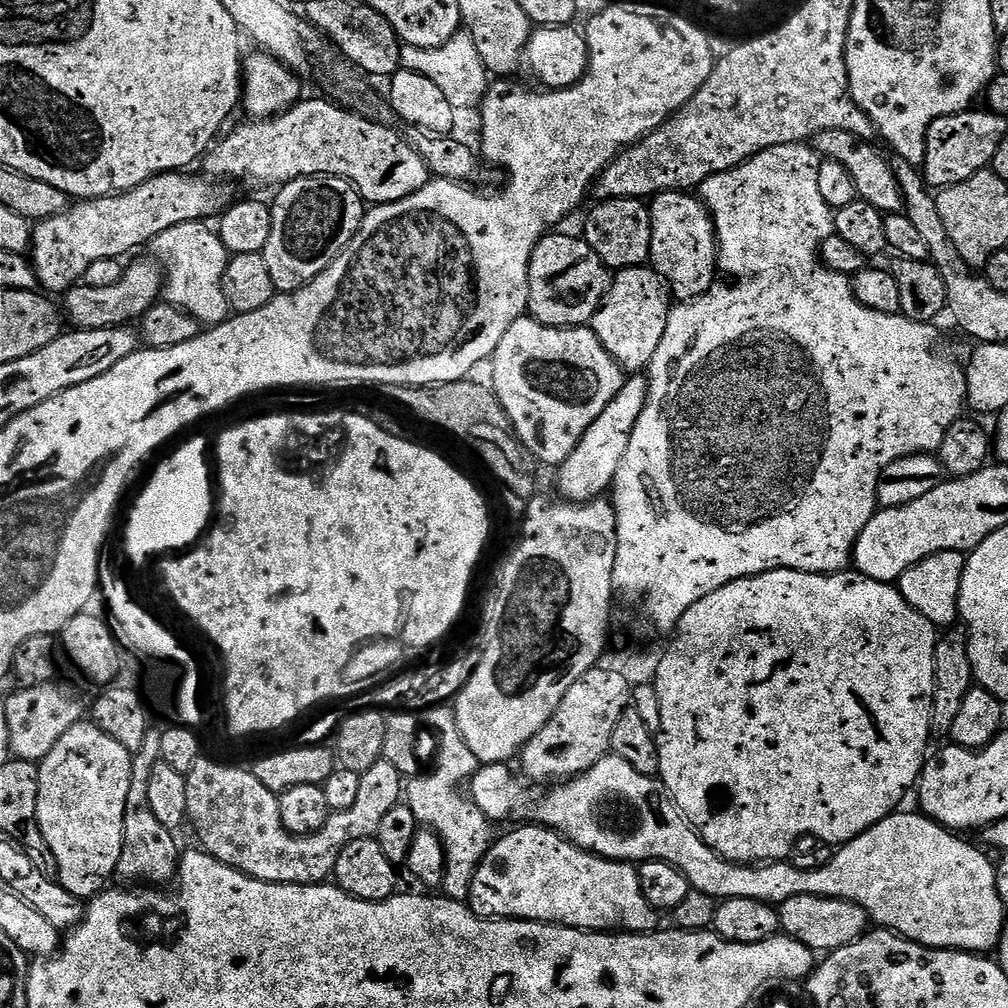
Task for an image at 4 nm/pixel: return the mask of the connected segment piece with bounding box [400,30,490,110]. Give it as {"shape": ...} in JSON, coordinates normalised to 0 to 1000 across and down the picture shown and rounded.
{"shape":[[[457,30],[448,36],[444,42],[434,48],[412,48],[401,44],[397,49],[397,65],[402,71],[414,71],[419,77],[427,77],[438,94],[446,100],[446,105],[453,109],[460,107],[475,108],[484,92],[486,72],[474,55],[474,46],[470,46],[470,38]]]}

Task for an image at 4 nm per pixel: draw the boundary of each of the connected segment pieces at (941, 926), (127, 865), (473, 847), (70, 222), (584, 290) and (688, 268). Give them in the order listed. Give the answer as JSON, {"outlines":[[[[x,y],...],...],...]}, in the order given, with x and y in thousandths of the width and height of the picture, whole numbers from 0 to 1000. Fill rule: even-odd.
{"outlines":[[[[609,748],[599,750],[585,764],[581,764],[576,770],[568,770],[566,774],[559,775],[558,780],[549,781],[545,790],[536,790],[528,798],[527,813],[531,816],[542,820],[551,821],[557,829],[560,829],[565,836],[571,837],[578,845],[585,845],[589,849],[598,849],[601,853],[614,853],[616,855],[638,855],[641,853],[656,853],[665,859],[674,861],[675,865],[683,873],[683,880],[688,884],[695,884],[702,887],[704,891],[711,895],[723,893],[724,891],[748,891],[752,895],[760,895],[767,899],[780,896],[784,891],[793,889],[818,889],[819,891],[831,891],[832,893],[842,893],[850,897],[856,905],[860,905],[862,914],[874,922],[887,925],[891,929],[898,929],[901,933],[906,933],[908,937],[914,937],[920,940],[947,940],[950,944],[967,944],[969,946],[980,946],[991,938],[994,919],[998,915],[998,902],[994,899],[994,891],[990,887],[990,875],[988,874],[988,857],[979,849],[981,846],[975,840],[967,841],[964,837],[959,837],[959,832],[953,831],[947,824],[941,823],[930,817],[919,809],[912,805],[897,806],[890,804],[877,813],[871,814],[867,819],[860,821],[855,827],[834,837],[826,844],[823,855],[819,859],[812,859],[808,863],[792,863],[784,855],[755,855],[752,857],[729,857],[726,853],[718,853],[710,844],[695,831],[694,826],[679,813],[678,806],[667,797],[667,792],[663,788],[663,783],[650,770],[633,768],[625,756],[613,752]]],[[[148,724],[145,736],[141,736],[141,744],[131,752],[131,771],[129,785],[125,787],[125,808],[123,809],[123,834],[121,835],[121,851],[117,851],[115,869],[123,875],[155,875],[163,873],[167,865],[174,866],[181,848],[180,842],[175,842],[172,822],[161,819],[149,804],[149,764],[160,757],[159,745],[161,736],[159,726]]],[[[445,724],[437,730],[437,747],[433,750],[433,763],[408,771],[403,778],[403,796],[407,804],[411,804],[414,815],[422,822],[432,825],[440,837],[439,888],[445,893],[457,895],[463,894],[472,861],[490,836],[489,814],[472,799],[467,789],[460,787],[459,790],[456,787],[456,781],[459,778],[461,781],[467,775],[473,761],[470,748],[466,748],[466,740],[462,740],[458,728]]],[[[183,169],[162,171],[133,185],[128,190],[98,194],[95,198],[79,198],[64,206],[62,212],[39,219],[32,227],[30,243],[37,283],[45,291],[63,292],[82,279],[89,260],[97,260],[100,256],[119,258],[126,250],[142,242],[143,245],[150,243],[155,234],[169,225],[183,220],[205,219],[206,214],[213,215],[223,206],[230,205],[229,182],[211,181],[202,173],[187,173]]],[[[542,232],[530,244],[524,269],[524,310],[547,325],[574,325],[587,320],[605,281],[604,267],[574,233]]],[[[652,190],[646,195],[646,265],[659,278],[672,299],[691,298],[706,287],[712,277],[710,225],[702,204],[687,190]]]]}

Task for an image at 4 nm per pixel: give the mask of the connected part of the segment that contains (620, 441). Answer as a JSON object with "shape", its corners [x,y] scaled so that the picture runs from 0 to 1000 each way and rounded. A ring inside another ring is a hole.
{"shape":[[[627,371],[620,376],[617,387],[585,419],[585,427],[577,433],[573,442],[569,442],[569,450],[562,454],[554,462],[556,468],[552,472],[552,480],[556,483],[555,491],[559,495],[565,496],[569,500],[579,500],[583,496],[592,496],[598,493],[611,477],[613,462],[617,462],[617,454],[621,454],[621,442],[625,442],[625,431],[629,431],[629,423],[633,420],[633,414],[641,403],[643,394],[643,375],[639,371]]]}

